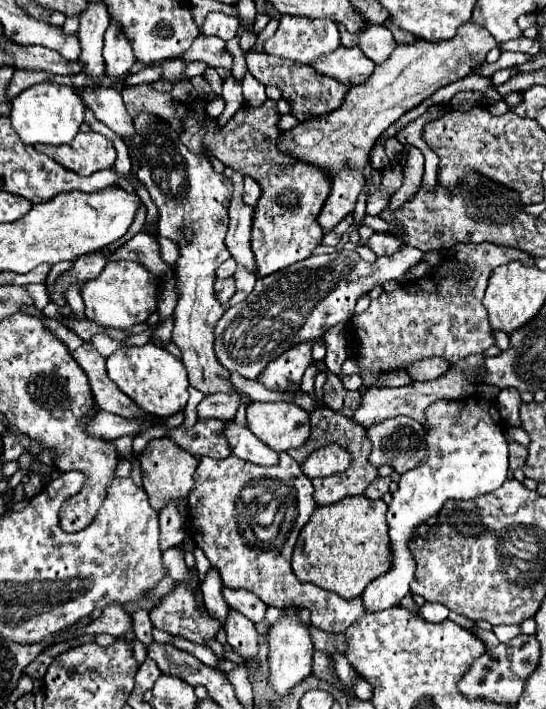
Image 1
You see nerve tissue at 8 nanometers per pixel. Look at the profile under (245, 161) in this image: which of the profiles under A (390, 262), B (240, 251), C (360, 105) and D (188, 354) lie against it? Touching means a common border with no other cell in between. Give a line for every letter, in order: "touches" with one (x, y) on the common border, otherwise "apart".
A: touches (284, 267)
B: touches (250, 241)
C: touches (325, 201)
D: touches (175, 132)

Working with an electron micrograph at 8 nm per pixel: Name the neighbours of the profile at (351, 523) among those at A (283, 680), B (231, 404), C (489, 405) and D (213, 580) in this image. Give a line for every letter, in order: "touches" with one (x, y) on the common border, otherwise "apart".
A: apart
B: apart
C: touches (387, 548)
D: apart

